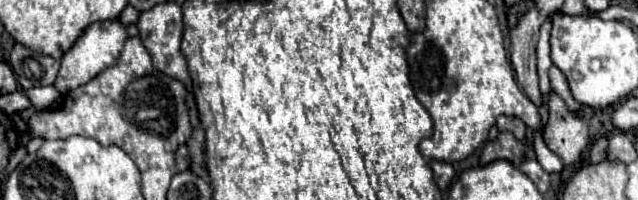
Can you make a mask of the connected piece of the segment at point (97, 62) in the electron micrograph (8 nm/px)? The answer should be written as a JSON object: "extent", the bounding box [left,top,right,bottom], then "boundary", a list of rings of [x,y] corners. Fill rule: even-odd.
{"extent":[54,19,126,95],"boundary":[[[118,19],[98,21],[98,23],[88,25],[84,29],[84,33],[76,39],[72,49],[64,53],[62,67],[60,67],[60,73],[58,73],[54,87],[64,95],[66,91],[80,87],[82,83],[88,83],[90,79],[94,79],[94,75],[100,75],[102,71],[106,71],[106,67],[112,67],[118,61],[118,55],[124,47],[124,41],[126,41],[126,27]]]}

